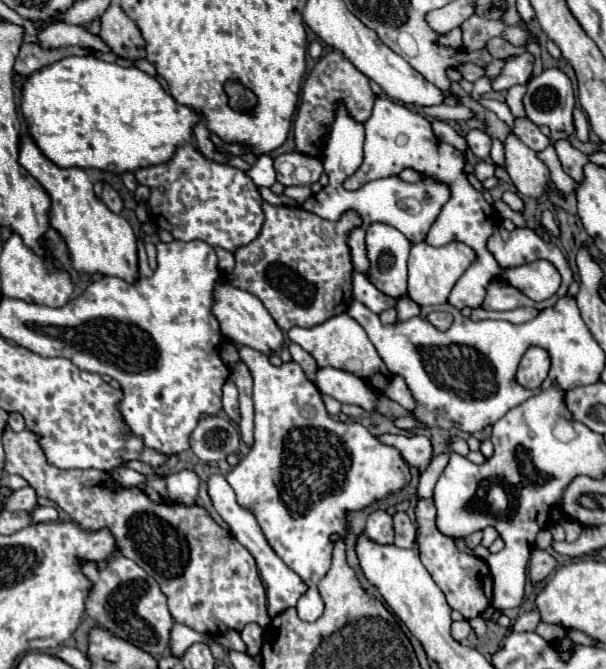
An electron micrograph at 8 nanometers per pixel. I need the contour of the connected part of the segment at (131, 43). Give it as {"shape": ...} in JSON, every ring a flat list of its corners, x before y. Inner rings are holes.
{"shape":[[109,5,109,9,101,15,101,31,99,37,113,49,113,53,125,59,145,59,145,39,119,5]]}

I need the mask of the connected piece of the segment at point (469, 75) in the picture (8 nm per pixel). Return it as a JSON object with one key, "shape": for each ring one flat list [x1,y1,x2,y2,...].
{"shape":[[467,61,467,63,461,63,461,65,459,65,459,67,455,67,455,69,463,75,463,79,465,79,465,81,471,81,471,83,475,83,475,81,485,73,485,71,483,71,483,67,477,67,477,65,469,63,469,61]]}

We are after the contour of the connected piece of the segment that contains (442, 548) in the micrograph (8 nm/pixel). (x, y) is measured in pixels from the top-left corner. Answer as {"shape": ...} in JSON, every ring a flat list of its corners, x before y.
{"shape":[[419,499,415,513,417,513,417,521,419,521,419,537,417,537,419,555,421,555,423,565,429,571,429,575,433,577,437,587,443,591,451,609,457,609,467,621,473,617,479,617,489,607,491,587,493,587,485,561,477,559,473,555,467,555,467,553,459,553,453,539,445,537,443,533,437,531,433,499]]}

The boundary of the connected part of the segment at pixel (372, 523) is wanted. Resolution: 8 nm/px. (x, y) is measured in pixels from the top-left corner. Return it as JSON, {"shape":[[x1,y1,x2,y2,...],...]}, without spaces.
{"shape":[[375,511,367,519,367,537,379,545,393,543,393,519,385,511]]}

